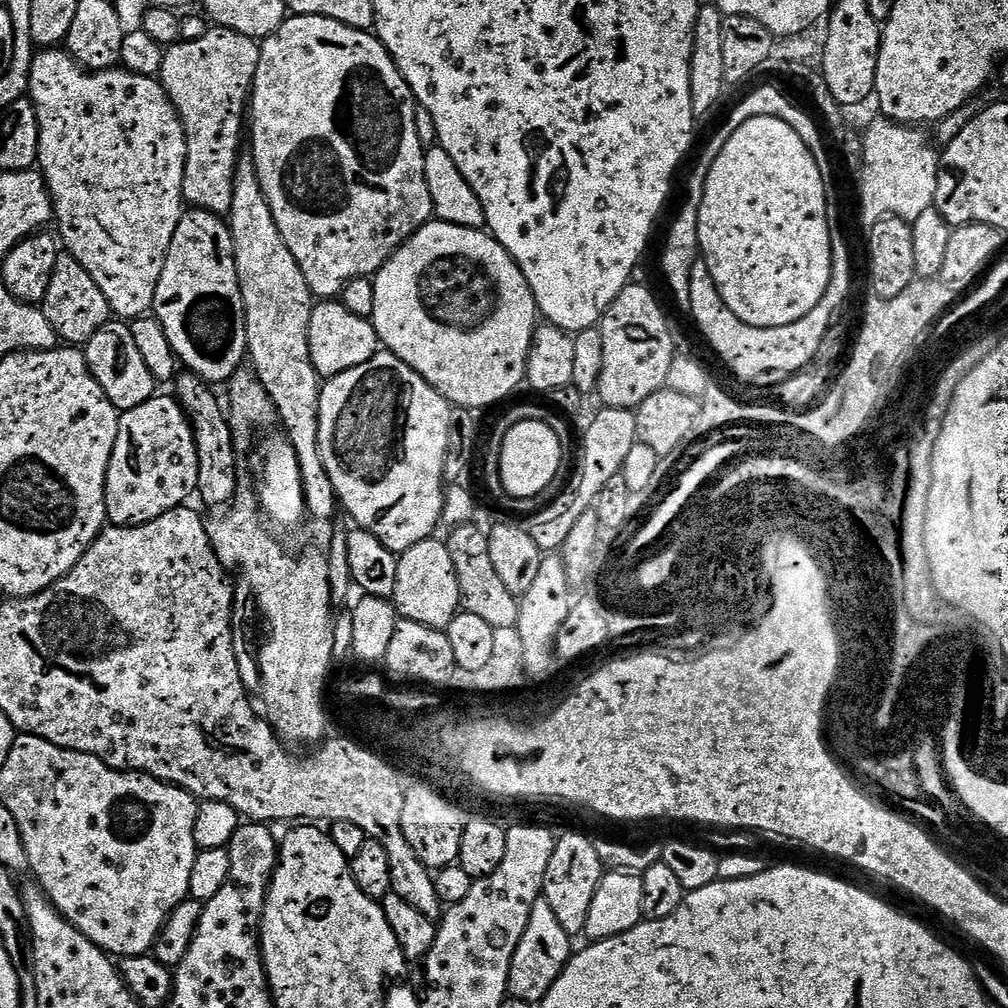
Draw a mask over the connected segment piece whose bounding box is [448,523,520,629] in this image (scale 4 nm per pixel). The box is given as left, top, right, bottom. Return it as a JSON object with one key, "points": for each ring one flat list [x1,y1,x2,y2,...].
{"points":[[475,523,463,524,451,529,448,540,450,562,453,566,456,586,461,594,465,611,485,618,492,628,516,628,520,616,519,599,506,588,490,558,489,535]]}

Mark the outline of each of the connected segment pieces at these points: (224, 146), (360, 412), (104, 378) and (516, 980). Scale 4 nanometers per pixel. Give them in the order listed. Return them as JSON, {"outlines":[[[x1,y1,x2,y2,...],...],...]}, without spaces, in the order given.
{"outlines":[[[219,26,209,27,206,34,197,41,190,41,187,38,171,45,164,53,162,70,159,74,159,82,166,90,170,102,176,108,176,113,180,116,180,121,186,134,186,166,184,167,184,199,192,208,201,208,204,212,214,212,217,214,228,214,232,210,232,199,234,198,234,180,236,178,236,164,242,155,240,149,240,139,246,136,246,117,250,112,250,97,252,94,252,84,256,80,256,67,260,57,260,44,253,40,251,36,243,36,229,28]],[[380,350,376,355,370,358,369,361,362,362,361,365,354,366,352,369,346,370,344,373,340,373,337,376,325,379,323,381,321,390,320,390,320,453,322,454,322,460,326,466,326,470,330,474,330,482,334,486,336,495,338,497,339,503,344,504,348,507,348,512,357,520,356,524,359,525,361,529,365,529,376,535,382,543,388,545,389,548,396,550,401,546,404,548,416,548,420,546,420,543,431,534,432,531,436,528,436,523,439,525,441,523,442,517,444,515,444,493,446,491,446,481,444,478,444,463,446,462,446,454,448,453,448,443,452,441,454,435,454,423,452,424,452,412,453,409,450,407,447,400,445,400,444,395,439,392,436,388,431,388,426,381,414,371,406,362,402,362,395,354,387,350]],[[109,322,90,338,86,345,88,368,94,374,98,386,110,398,112,405,121,413,142,406,149,399,157,395,158,381,146,370,146,361,142,359,138,346,134,343,134,334,131,327,124,322]],[[544,899,532,905,530,918,526,922,526,934,518,942,518,950,514,950,514,962,510,966,508,990,513,1000,524,1000,530,1006,539,1005,546,998,550,986,554,986,556,979,574,955,573,937,562,930,561,923,550,910,550,902]]]}

